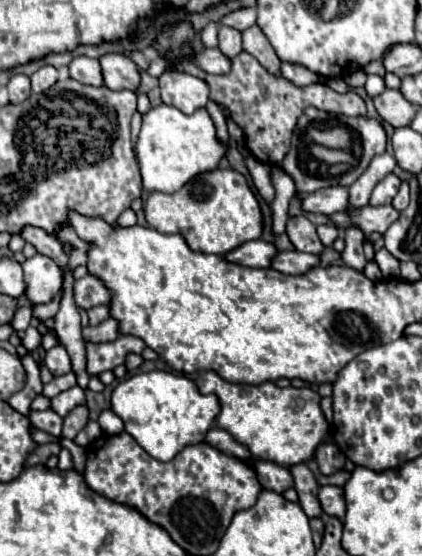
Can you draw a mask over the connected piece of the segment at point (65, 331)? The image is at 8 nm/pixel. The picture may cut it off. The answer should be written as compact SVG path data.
M67 272L65 274L65 296L63 296L61 308L53 320L55 320L55 332L71 356L73 372L77 374L77 384L81 388L87 388L89 374L85 372L85 342L81 338L79 310L71 298L71 286L73 286L73 276L71 276L71 272Z

